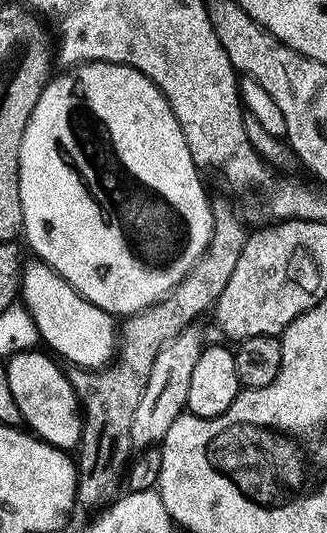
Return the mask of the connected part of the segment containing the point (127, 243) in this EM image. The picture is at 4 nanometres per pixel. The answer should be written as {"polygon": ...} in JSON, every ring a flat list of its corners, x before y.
{"polygon":[[82,63,73,66,71,71,72,75,60,75,57,79,55,76,51,81,44,84,44,91,38,97,38,105,34,109,34,113,26,125,26,133,22,137,22,145,20,146,20,200,22,201,22,209,24,210,22,235,23,238,28,238,28,243,32,246,33,253,36,254,33,256,35,256,39,262,47,263,48,266,53,267,79,295,86,297,91,303,98,305,113,317,127,317,136,314,138,311,144,311,146,308,152,307,160,302,161,299,171,295,172,292,175,291,176,286,187,277,189,271,200,262,200,258,204,256,204,250,208,247,208,242,212,239,214,207,208,204,208,195,204,192,203,181,200,180,201,172,198,170,195,161,190,157,188,142,182,133,182,129,178,125,178,121,174,117,174,113,170,109,170,105,164,100,164,94,160,92,141,71,136,71,132,67,127,67,121,63]]}

